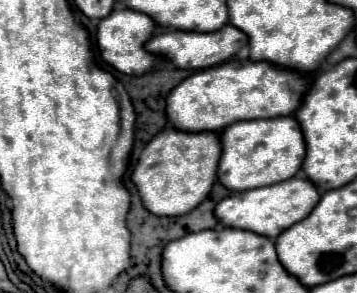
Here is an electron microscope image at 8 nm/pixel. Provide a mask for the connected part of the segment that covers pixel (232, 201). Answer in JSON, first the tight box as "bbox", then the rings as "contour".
{"bbox":[215,177,319,237],"contour":[[[291,177],[287,181],[269,185],[269,187],[259,187],[253,191],[243,191],[243,193],[233,193],[225,199],[221,199],[215,207],[215,217],[223,227],[231,229],[247,229],[253,233],[259,233],[263,237],[279,237],[283,229],[291,227],[295,221],[301,221],[311,213],[311,209],[317,205],[319,193],[315,185],[311,185],[309,179],[297,179]]]}

